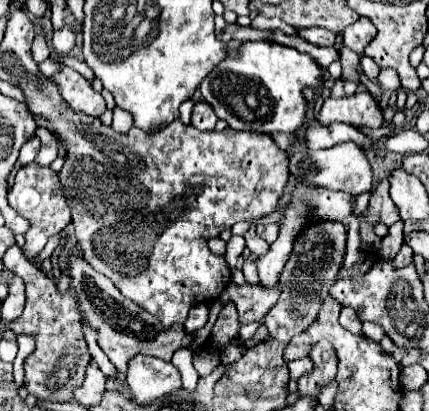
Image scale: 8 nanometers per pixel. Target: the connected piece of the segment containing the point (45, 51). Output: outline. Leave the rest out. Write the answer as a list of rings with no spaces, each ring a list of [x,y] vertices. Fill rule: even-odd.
[[[37,36],[37,38],[33,40],[31,51],[33,59],[37,64],[46,60],[50,55],[50,47],[47,42],[45,42],[45,38],[43,38],[43,36]]]

